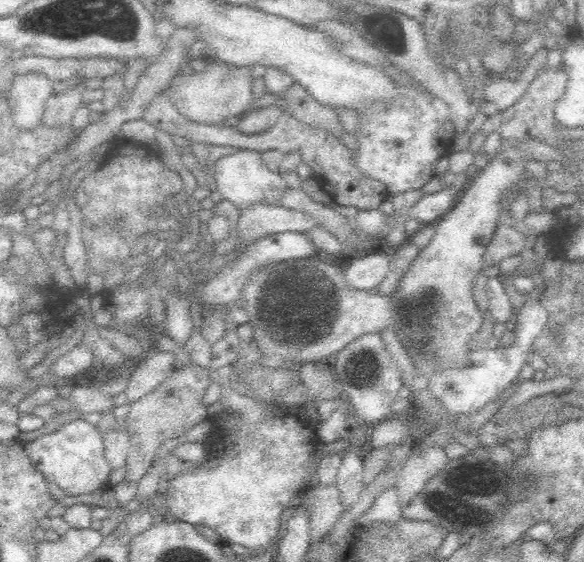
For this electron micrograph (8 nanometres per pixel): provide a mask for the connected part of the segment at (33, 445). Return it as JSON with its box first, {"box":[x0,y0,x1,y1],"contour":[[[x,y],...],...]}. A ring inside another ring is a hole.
{"box":[24,419,115,502],"contour":[[[85,419],[68,422],[57,430],[51,430],[33,442],[24,445],[25,453],[31,464],[47,476],[49,482],[55,482],[65,490],[63,499],[72,500],[81,494],[101,493],[104,502],[109,502],[109,494],[115,480],[113,470],[105,459],[102,441],[103,425],[94,425]],[[109,484],[109,486],[107,486]]]}

